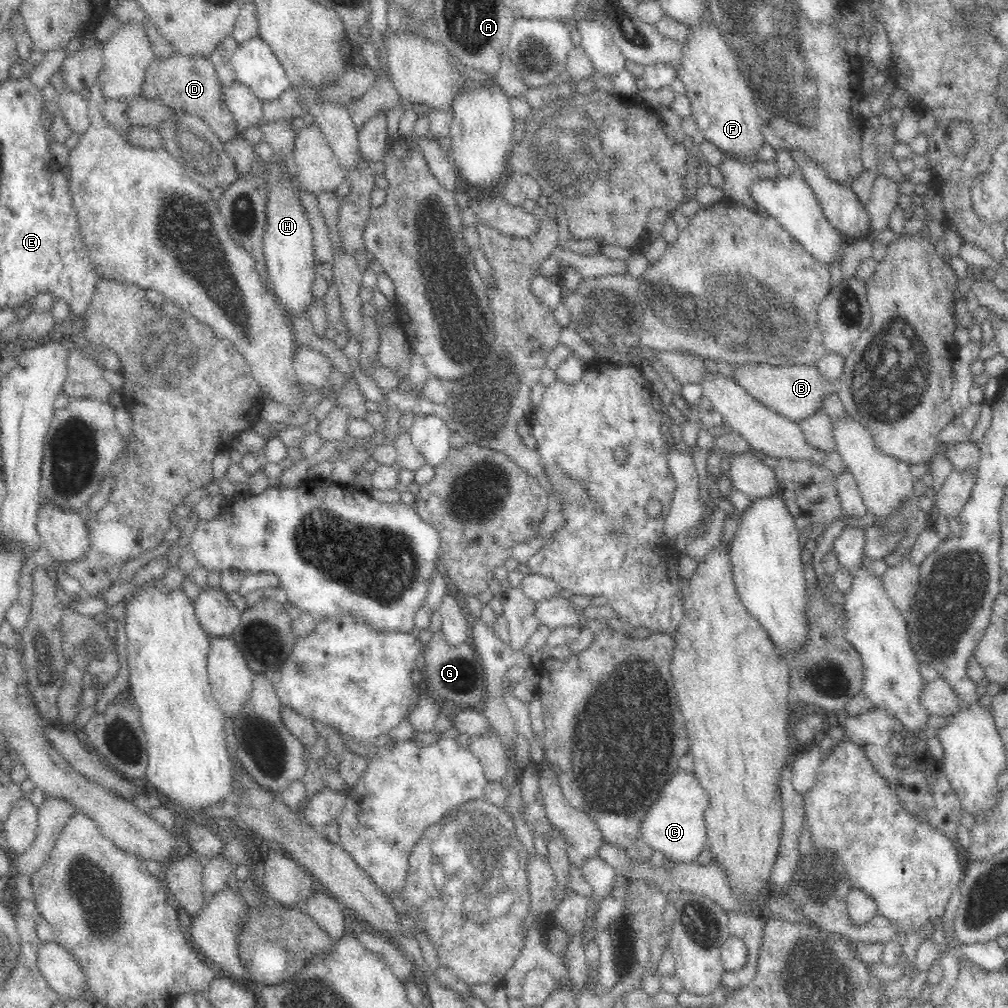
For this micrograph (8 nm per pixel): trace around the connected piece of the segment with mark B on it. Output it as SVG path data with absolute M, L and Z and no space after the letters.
M747 363L730 365L732 380L736 381L755 401L768 407L774 413L791 422L809 418L822 409L822 398L836 391L832 385L820 376L814 365L791 364L790 366L770 366L770 363Z

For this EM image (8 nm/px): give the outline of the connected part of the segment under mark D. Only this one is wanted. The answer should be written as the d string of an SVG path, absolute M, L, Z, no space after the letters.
M172 53L167 59L154 59L149 67L141 96L159 98L174 110L200 117L224 146L238 134L237 126L223 99L223 87L209 58L192 58Z

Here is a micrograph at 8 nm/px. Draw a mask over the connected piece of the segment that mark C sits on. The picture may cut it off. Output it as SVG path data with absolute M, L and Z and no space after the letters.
M678 770L674 780L666 783L656 802L648 809L639 828L639 836L652 849L662 853L675 864L697 861L707 850L708 827L705 821L705 810L708 797L701 783L693 774Z

